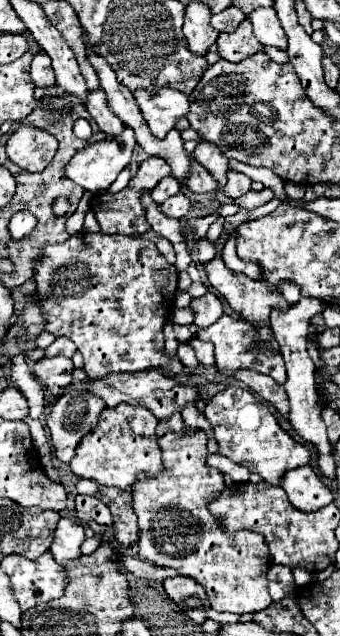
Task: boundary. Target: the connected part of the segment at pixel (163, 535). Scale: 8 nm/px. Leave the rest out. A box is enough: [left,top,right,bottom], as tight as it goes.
[132,415,272,615]

